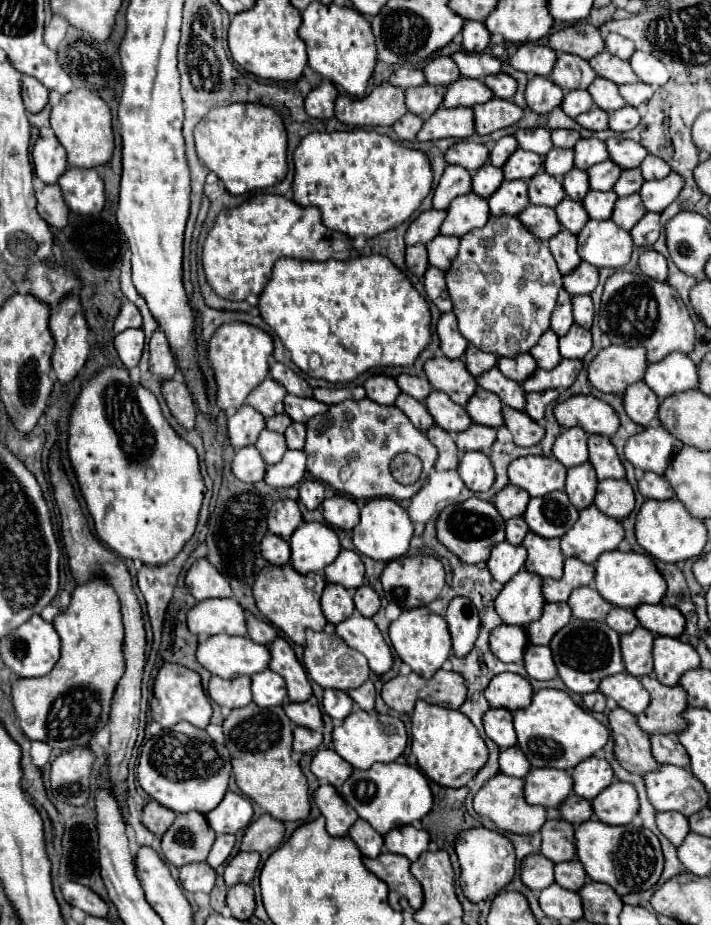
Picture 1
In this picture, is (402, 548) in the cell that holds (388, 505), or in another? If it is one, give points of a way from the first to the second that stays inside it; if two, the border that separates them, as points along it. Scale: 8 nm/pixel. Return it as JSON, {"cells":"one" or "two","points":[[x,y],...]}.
{"cells":"one","points":[[384,525]]}

